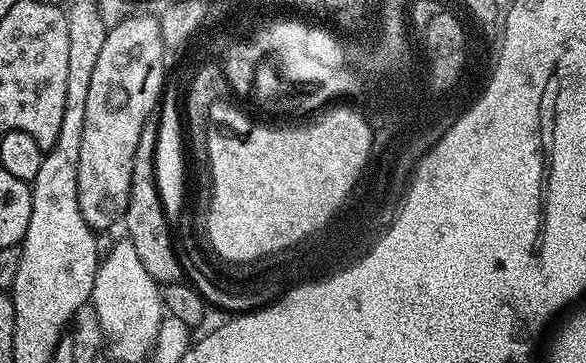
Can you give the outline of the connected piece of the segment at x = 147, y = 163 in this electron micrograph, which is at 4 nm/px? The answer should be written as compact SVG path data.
M153 118L142 126L142 134L138 134L138 150L134 150L134 164L130 174L130 194L128 204L124 207L122 224L127 240L138 250L138 259L146 266L146 274L154 278L157 284L174 284L181 279L182 269L177 255L177 245L172 244L170 221L164 212L163 200L155 180L155 142L158 138L159 122Z

